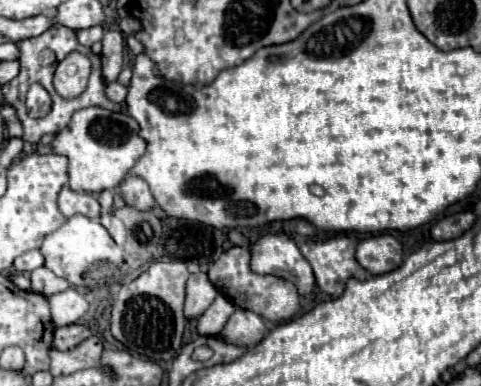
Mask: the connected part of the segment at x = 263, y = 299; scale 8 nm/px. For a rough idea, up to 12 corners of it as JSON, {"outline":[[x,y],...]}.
{"outline":[[232,247],[208,271],[236,307],[268,321],[298,315],[296,285],[250,269]]}

